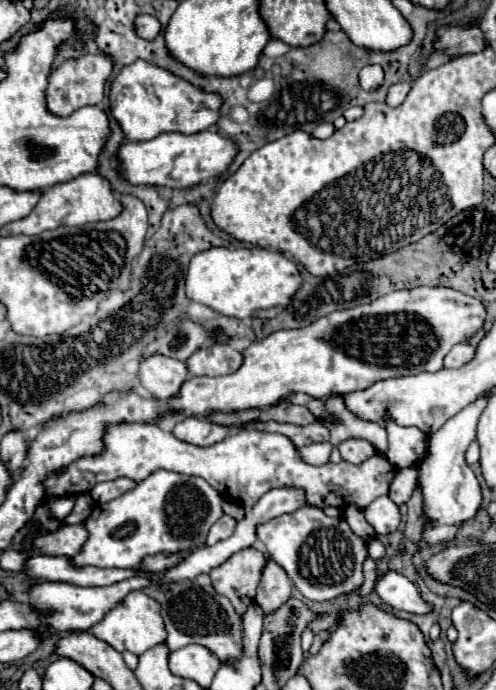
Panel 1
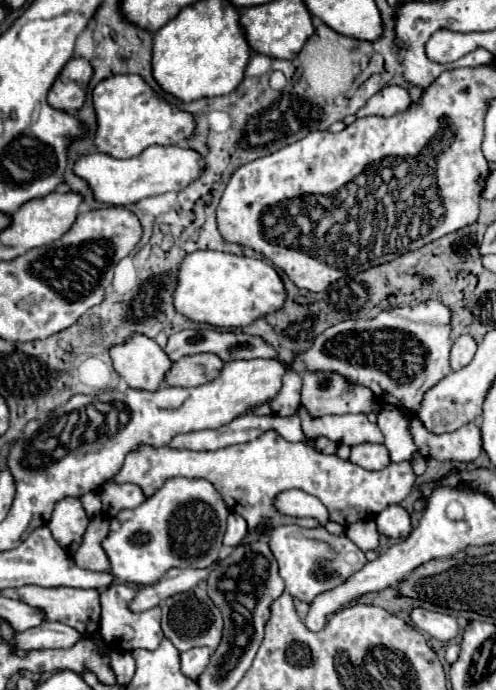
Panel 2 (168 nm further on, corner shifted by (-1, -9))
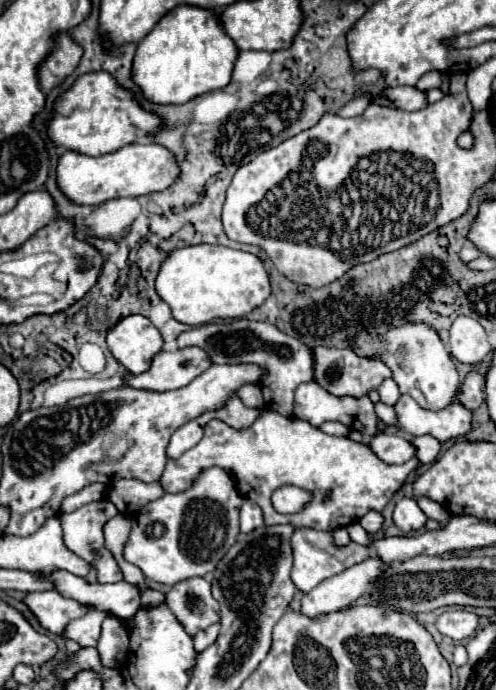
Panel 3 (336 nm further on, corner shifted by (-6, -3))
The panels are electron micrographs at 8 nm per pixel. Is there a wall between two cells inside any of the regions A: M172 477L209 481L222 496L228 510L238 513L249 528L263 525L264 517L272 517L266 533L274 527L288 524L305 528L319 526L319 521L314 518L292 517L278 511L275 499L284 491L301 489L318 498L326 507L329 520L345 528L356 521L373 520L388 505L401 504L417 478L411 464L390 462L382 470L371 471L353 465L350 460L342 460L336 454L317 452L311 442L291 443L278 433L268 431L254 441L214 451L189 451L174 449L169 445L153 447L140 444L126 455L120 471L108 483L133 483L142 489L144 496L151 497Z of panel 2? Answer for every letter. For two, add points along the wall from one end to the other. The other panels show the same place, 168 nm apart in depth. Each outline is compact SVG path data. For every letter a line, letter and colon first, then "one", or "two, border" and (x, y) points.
A: one

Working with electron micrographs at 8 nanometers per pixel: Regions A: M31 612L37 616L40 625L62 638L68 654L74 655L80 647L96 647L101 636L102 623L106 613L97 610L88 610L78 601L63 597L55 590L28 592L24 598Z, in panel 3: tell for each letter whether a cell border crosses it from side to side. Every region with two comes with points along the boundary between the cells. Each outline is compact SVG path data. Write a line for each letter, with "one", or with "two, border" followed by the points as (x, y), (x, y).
A: two, border (88, 610), (85, 614), (74, 618), (64, 628), (64, 634), (80, 646)

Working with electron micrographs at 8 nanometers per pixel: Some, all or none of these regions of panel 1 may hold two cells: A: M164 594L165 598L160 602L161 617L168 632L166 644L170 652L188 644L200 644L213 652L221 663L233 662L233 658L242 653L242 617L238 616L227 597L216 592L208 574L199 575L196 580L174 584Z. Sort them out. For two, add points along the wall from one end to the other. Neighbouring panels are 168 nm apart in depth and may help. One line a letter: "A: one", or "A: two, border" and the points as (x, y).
A: one

